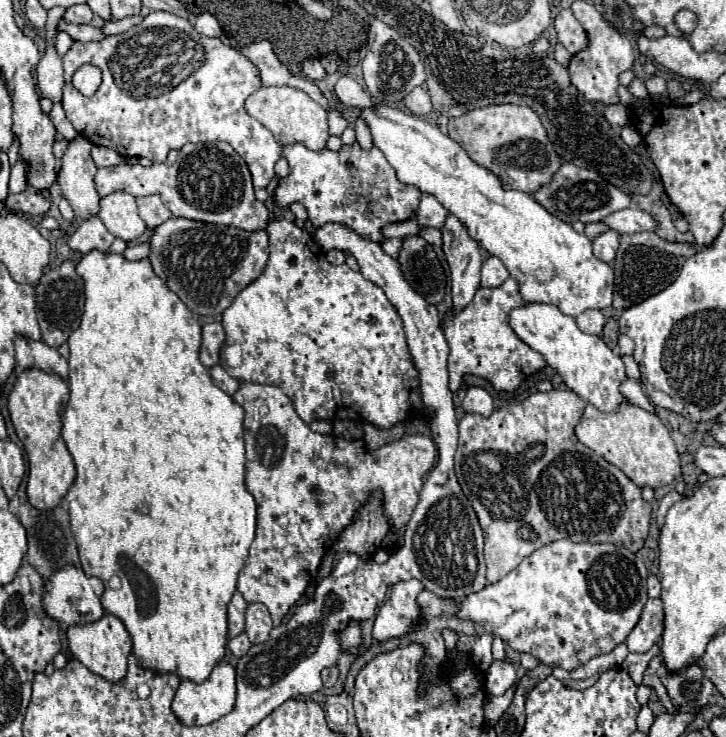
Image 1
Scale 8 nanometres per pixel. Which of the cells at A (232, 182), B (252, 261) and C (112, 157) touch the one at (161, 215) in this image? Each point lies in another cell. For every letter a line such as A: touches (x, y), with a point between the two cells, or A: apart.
A: touches (161, 201)
B: touches (163, 222)
C: apart

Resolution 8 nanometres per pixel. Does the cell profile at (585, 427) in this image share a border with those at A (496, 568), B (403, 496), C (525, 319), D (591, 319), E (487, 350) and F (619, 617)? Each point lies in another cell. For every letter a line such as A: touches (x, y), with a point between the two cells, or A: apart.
A: touches (599, 454)
B: apart
C: touches (605, 411)
D: apart
E: apart
F: apart

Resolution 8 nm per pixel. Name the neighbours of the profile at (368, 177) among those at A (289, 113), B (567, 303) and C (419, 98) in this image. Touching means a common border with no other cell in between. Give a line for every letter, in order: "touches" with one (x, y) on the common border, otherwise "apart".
A: touches (305, 146)
B: touches (395, 170)
C: apart

